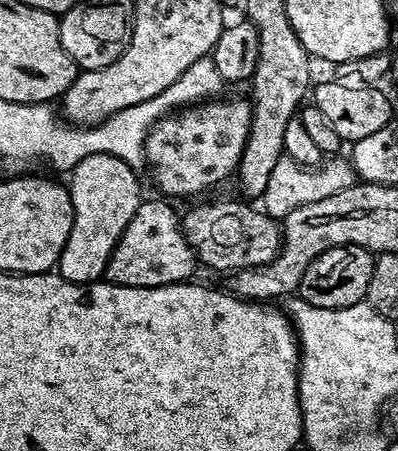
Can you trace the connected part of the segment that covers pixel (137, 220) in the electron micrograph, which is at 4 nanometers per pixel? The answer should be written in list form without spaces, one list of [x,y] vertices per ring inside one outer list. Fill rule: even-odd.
[[[159,200],[141,202],[109,257],[103,280],[126,287],[162,287],[187,282],[191,278],[188,276],[198,269],[196,252],[186,243],[180,229],[181,214],[176,214],[167,200]]]

